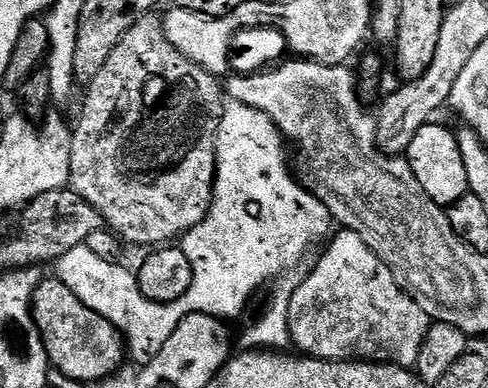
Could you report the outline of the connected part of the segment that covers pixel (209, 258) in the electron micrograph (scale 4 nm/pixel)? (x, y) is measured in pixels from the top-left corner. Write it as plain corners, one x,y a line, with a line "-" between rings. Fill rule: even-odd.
233,100
223,105
216,144
217,168
214,174
213,202
208,216
180,240
180,249
191,266
191,281
187,285
186,295
183,293
168,302
152,301
142,291
139,275
135,271
133,274
132,271
109,262
104,255
97,254
90,244
72,248
72,252
64,252
64,256
56,263
57,269
59,268
57,281
73,292
74,297
86,309
99,314
106,323
116,327
117,333
124,339
129,357
131,354
138,364
152,361
177,325
189,314
206,313
221,320
236,317
249,304
250,297
269,278
278,278
281,274
296,269
313,246
321,247
332,234
332,219
328,208
324,208
315,194
302,187
302,183
293,174
291,163
290,166
288,164
286,149
288,146
278,125
264,111

